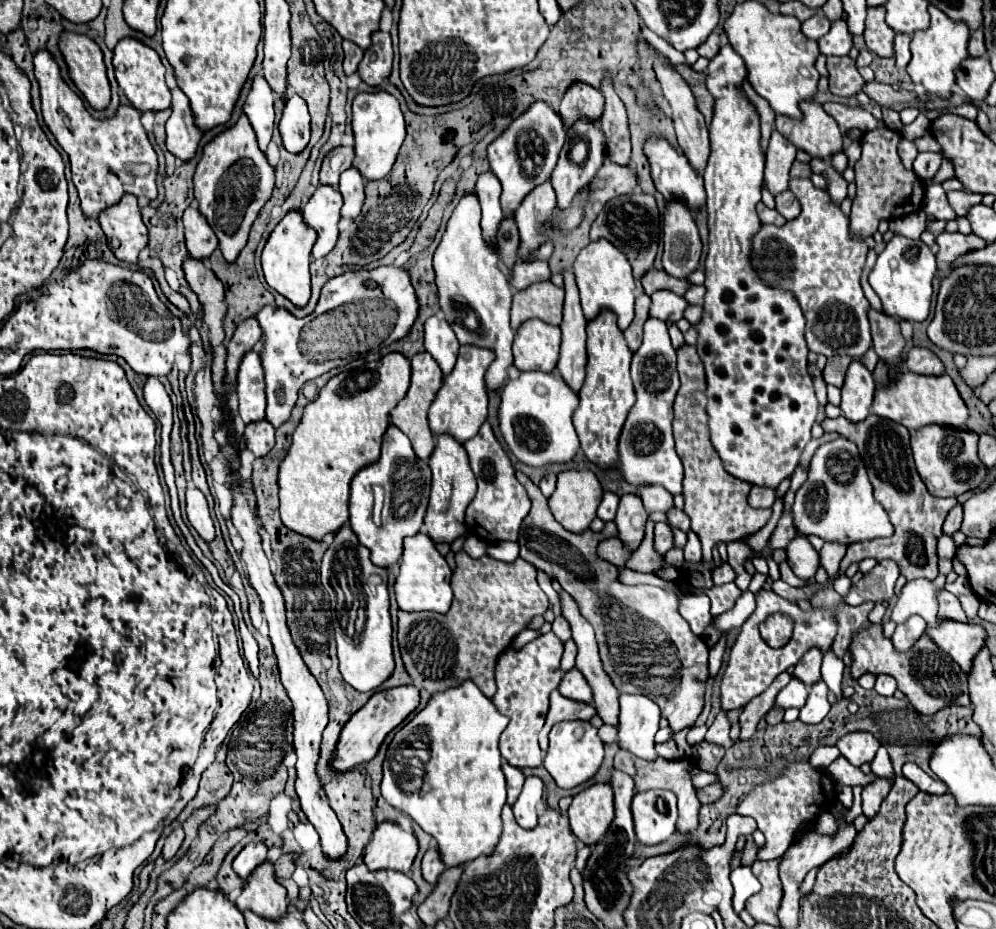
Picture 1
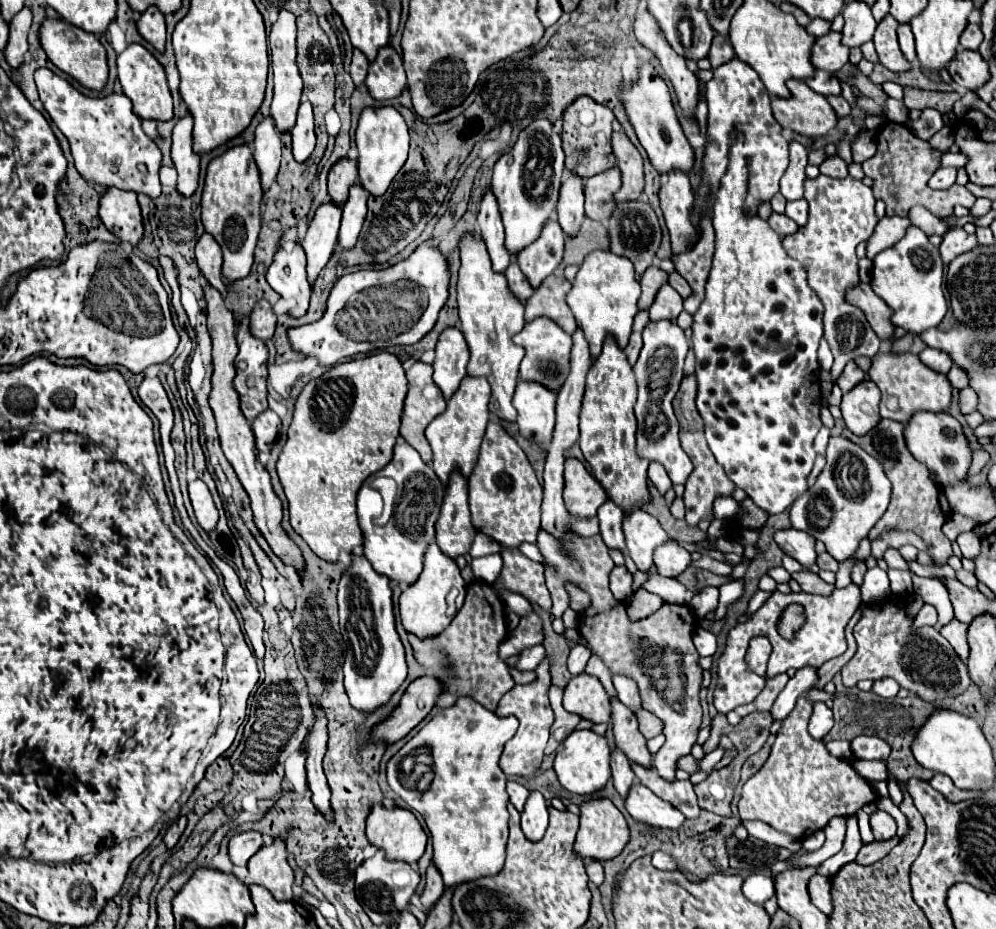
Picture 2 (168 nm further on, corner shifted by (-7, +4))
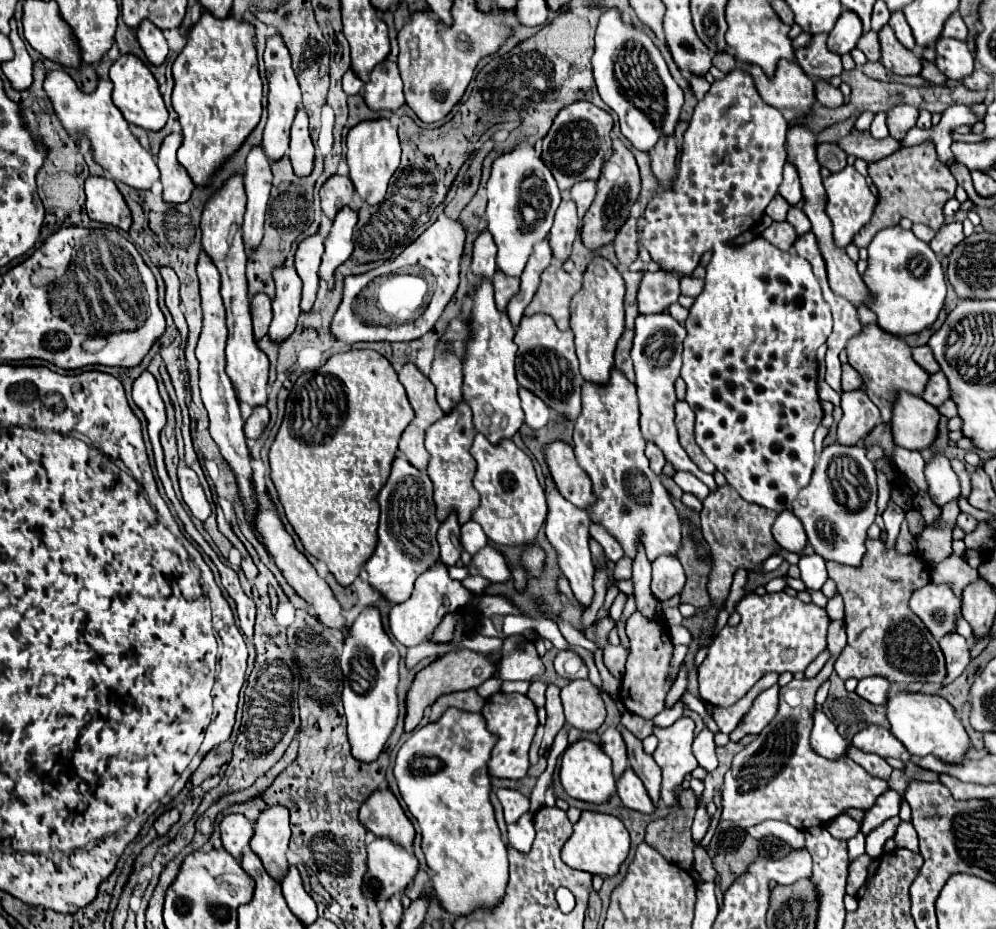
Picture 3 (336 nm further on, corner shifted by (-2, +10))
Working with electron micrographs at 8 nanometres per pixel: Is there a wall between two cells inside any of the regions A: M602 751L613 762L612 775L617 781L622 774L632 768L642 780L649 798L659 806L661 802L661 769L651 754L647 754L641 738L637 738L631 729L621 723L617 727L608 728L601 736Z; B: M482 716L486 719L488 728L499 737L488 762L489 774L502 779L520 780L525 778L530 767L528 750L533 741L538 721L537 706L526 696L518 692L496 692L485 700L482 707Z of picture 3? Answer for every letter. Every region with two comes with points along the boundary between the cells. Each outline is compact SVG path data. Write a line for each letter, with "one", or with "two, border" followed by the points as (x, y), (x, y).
A: two, border (617, 727), (626, 747), (629, 767)
B: one

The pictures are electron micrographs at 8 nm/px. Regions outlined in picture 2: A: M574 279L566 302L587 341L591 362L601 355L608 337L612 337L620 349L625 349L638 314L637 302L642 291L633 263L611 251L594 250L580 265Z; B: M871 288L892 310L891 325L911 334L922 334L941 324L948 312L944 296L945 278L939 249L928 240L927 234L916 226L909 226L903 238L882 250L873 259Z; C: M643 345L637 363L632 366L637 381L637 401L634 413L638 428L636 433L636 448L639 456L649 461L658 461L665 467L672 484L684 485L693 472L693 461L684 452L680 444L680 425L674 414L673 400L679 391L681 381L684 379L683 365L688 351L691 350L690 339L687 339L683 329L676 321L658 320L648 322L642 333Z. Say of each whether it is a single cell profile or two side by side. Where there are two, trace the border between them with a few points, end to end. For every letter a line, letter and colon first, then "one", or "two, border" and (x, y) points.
A: one
B: one
C: one

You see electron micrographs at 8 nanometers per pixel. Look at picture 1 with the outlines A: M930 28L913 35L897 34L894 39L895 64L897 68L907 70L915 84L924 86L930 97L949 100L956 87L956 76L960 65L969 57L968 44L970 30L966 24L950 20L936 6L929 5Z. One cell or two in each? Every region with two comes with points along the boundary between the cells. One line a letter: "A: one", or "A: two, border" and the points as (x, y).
A: two, border (911, 35), (909, 41), (910, 59), (905, 69)

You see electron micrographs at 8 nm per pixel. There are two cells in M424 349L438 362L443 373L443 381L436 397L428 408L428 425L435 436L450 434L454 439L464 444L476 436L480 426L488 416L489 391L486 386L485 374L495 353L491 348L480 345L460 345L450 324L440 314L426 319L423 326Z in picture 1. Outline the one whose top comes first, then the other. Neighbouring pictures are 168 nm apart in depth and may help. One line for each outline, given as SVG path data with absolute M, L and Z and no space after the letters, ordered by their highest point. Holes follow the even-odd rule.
M440 314L426 319L423 326L424 349L438 362L443 375L449 374L456 365L460 342L450 324Z
M474 344L460 345L456 365L449 374L443 375L442 386L428 408L428 425L435 436L450 434L462 445L476 436L488 416L489 391L485 374L493 357L495 353L491 348Z

